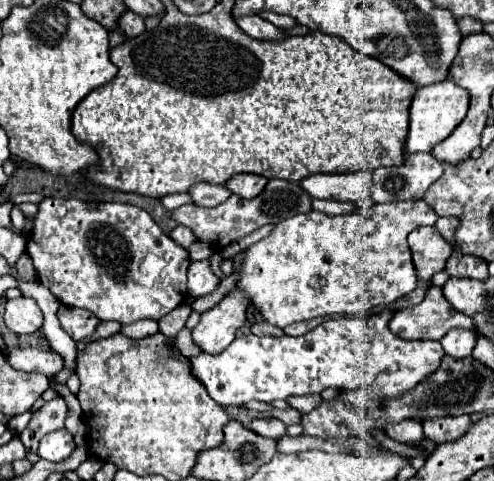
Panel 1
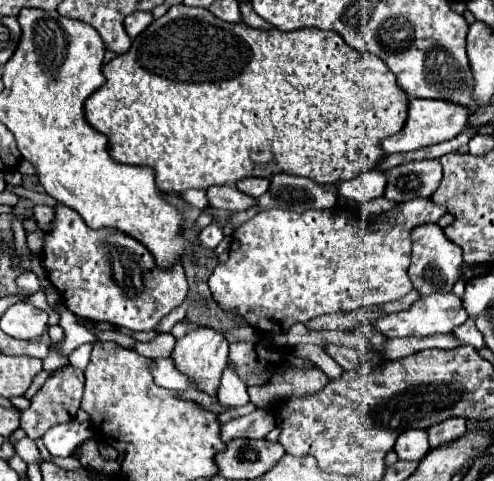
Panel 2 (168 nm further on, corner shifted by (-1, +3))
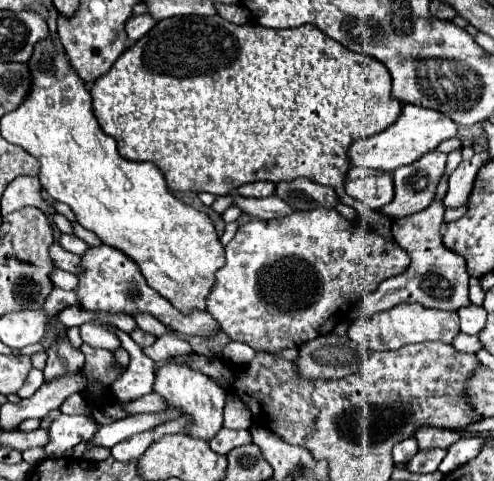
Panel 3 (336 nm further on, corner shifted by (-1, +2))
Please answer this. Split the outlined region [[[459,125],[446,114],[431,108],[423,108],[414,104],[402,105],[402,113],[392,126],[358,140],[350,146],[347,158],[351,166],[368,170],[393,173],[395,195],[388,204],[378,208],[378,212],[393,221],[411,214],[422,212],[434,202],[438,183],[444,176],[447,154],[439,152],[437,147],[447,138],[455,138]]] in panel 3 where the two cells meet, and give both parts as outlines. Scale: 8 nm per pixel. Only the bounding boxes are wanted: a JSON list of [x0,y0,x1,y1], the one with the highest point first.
[[347,104,459,173],[377,149,447,221]]

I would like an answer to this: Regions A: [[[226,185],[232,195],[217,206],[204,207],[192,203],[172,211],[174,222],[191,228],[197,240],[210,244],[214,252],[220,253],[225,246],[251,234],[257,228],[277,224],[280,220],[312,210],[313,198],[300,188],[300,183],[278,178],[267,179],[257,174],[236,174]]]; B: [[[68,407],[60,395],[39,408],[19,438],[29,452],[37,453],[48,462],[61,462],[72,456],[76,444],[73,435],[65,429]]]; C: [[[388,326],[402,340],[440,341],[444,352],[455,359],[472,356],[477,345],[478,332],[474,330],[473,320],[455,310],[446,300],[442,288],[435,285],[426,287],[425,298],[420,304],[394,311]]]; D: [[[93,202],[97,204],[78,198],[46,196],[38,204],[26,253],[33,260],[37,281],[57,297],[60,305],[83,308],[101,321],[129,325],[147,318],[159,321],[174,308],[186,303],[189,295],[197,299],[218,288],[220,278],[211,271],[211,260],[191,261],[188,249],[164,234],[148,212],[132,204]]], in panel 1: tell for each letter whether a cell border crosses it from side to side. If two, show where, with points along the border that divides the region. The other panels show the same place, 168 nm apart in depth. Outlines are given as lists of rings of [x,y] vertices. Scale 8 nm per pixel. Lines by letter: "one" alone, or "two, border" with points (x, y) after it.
A: two, border (268, 179), (262, 190), (254, 197), (245, 198), (235, 193), (232, 194)
B: two, border (64, 429), (49, 431), (37, 444), (37, 452)
C: two, border (473, 329), (452, 327), (439, 340)
D: two, border (192, 261), (187, 268), (188, 295)

